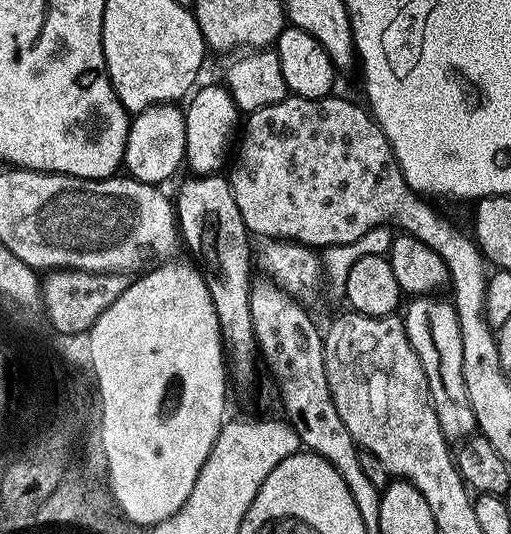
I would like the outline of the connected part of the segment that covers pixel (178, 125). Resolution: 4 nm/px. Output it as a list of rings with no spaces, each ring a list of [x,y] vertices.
[[[174,104],[149,106],[131,117],[124,159],[124,170],[129,177],[141,182],[163,184],[184,166],[187,115],[183,111],[181,114],[178,109]]]

